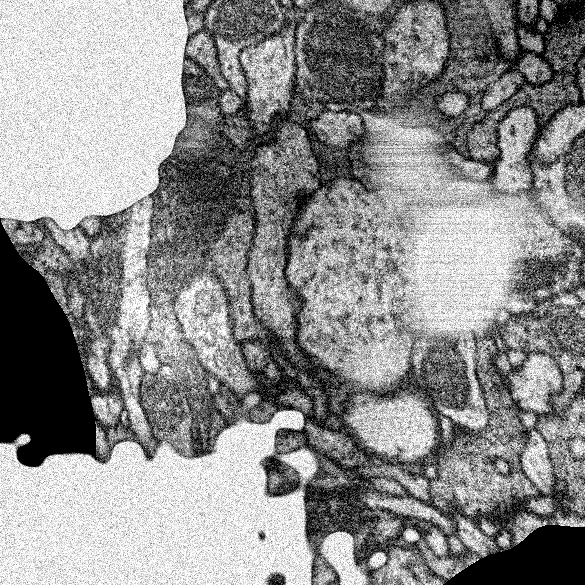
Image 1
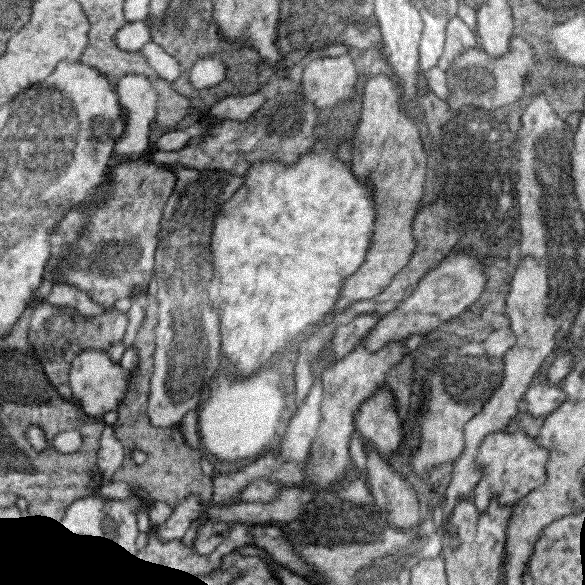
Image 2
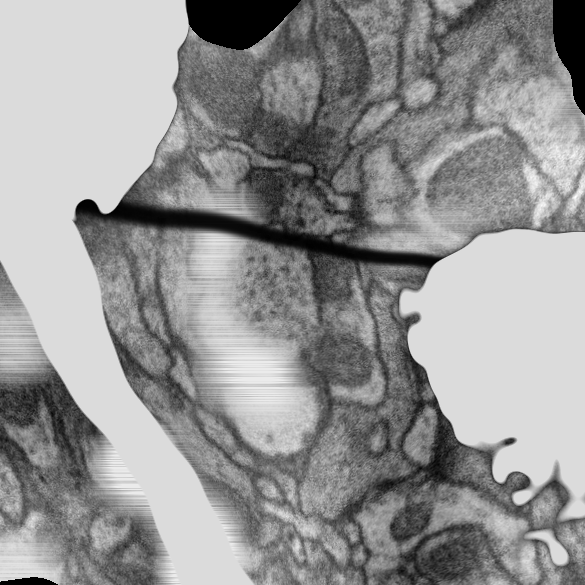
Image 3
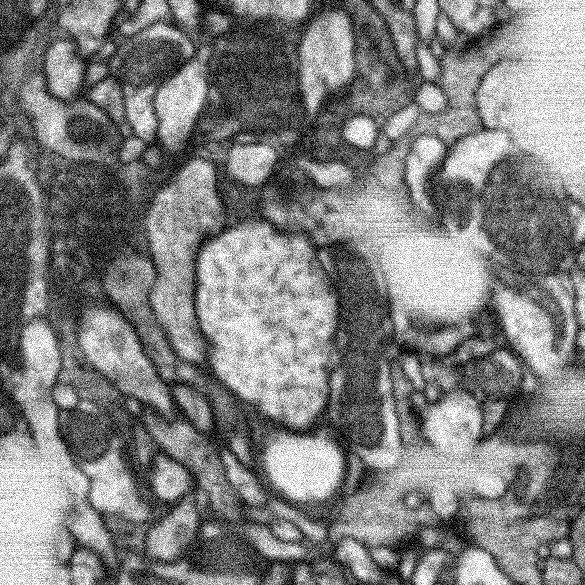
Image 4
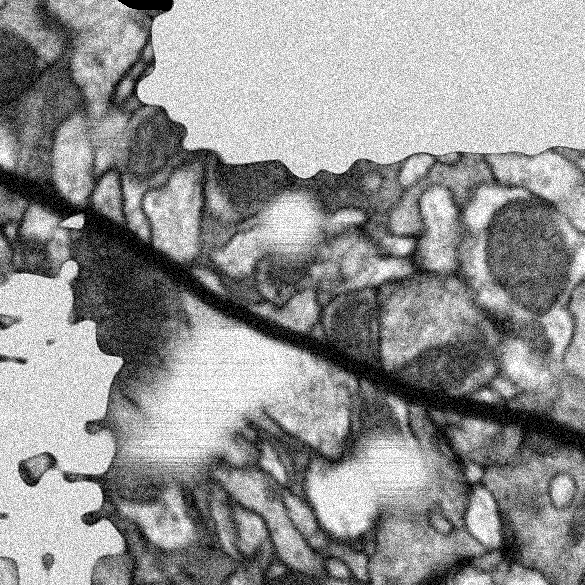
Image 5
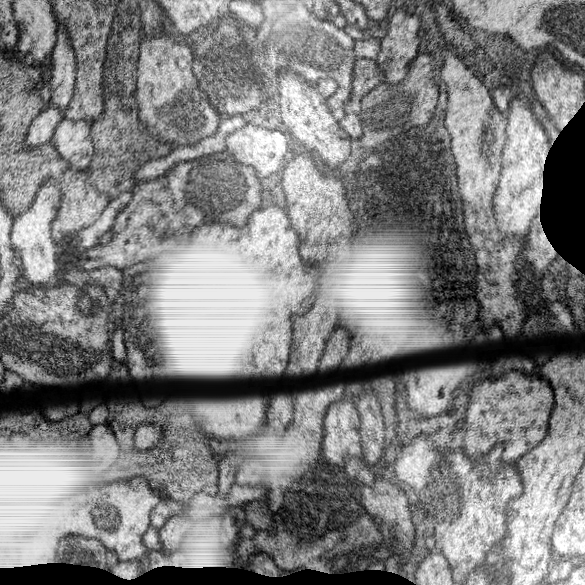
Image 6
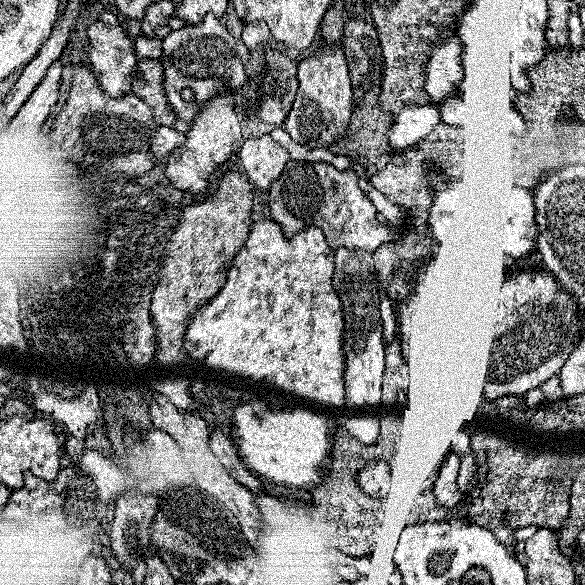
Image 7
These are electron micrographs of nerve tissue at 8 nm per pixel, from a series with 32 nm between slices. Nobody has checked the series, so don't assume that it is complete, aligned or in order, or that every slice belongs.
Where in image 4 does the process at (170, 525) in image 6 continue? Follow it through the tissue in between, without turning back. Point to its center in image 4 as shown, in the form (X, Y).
(348, 550)

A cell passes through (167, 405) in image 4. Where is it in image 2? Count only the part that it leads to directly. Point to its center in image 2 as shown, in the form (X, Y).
(446, 290)

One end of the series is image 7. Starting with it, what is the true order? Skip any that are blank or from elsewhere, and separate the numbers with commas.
7, 6, 3, 5, 1, 2, 4

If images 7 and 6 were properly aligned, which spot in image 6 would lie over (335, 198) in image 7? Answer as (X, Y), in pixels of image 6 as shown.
(167, 204)

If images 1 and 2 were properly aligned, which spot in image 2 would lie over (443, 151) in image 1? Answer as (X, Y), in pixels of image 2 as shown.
(207, 121)

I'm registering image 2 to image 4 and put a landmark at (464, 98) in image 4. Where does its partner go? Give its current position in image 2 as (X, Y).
(101, 30)

